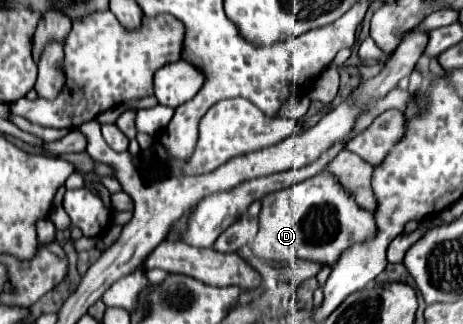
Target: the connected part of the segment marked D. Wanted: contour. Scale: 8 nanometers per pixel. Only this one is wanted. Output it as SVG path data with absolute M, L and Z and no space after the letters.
M320 172L292 188L266 194L260 208L260 228L254 238L254 256L262 260L312 260L320 264L334 264L340 254L354 242L374 236L374 216L358 208L350 190L342 190L336 176Z

